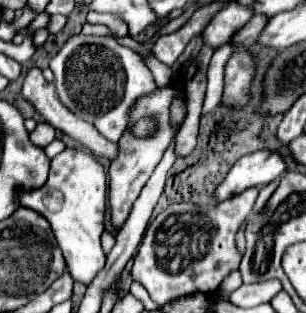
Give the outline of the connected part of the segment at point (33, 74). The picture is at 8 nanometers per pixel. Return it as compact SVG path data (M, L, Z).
M34 67L34 69L28 71L28 75L26 75L26 79L24 79L24 85L22 85L22 97L24 97L24 101L28 101L48 123L52 123L56 129L60 129L62 133L70 135L74 141L78 141L80 145L84 145L86 149L90 149L96 157L108 159L108 161L110 161L110 159L116 159L118 143L112 143L112 141L104 139L104 137L96 131L96 127L92 127L90 123L84 123L82 119L78 119L76 115L72 115L72 113L60 103L60 99L58 99L58 95L56 95L54 83L48 83L48 81L44 79L44 75L42 75L40 69Z

